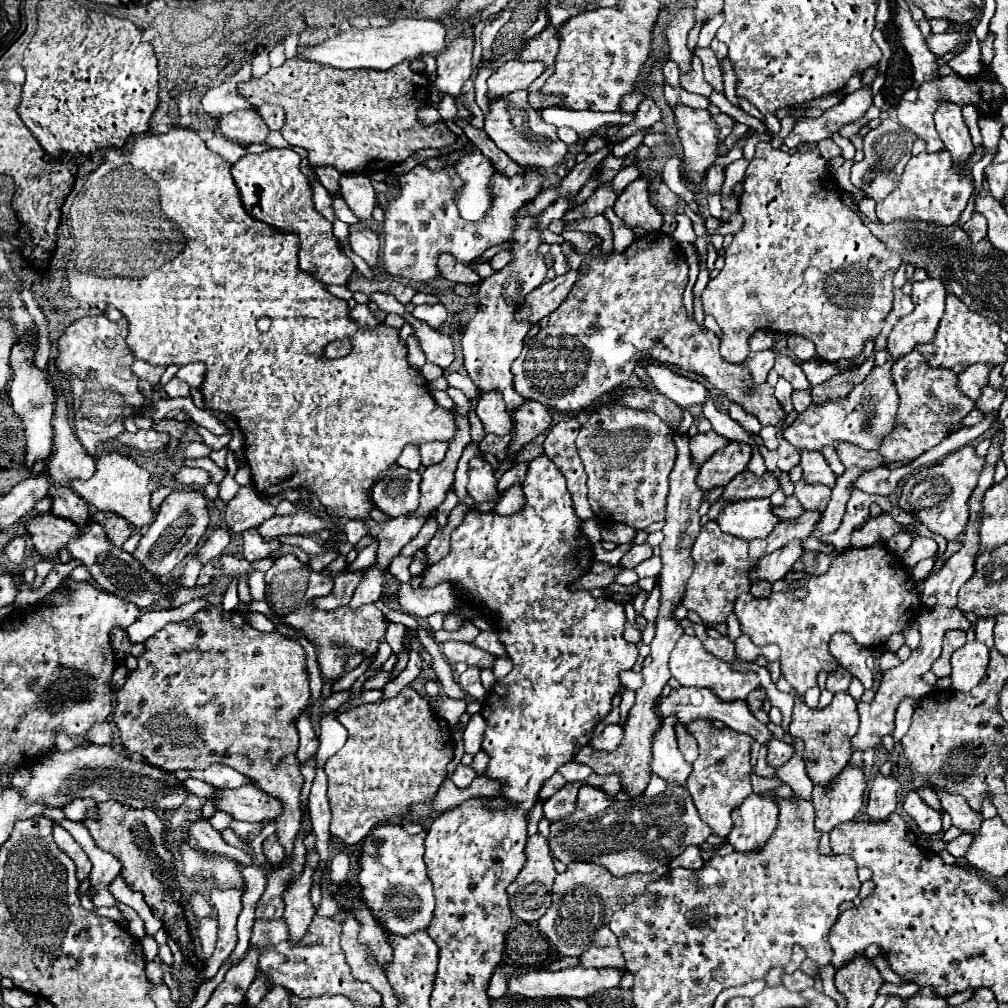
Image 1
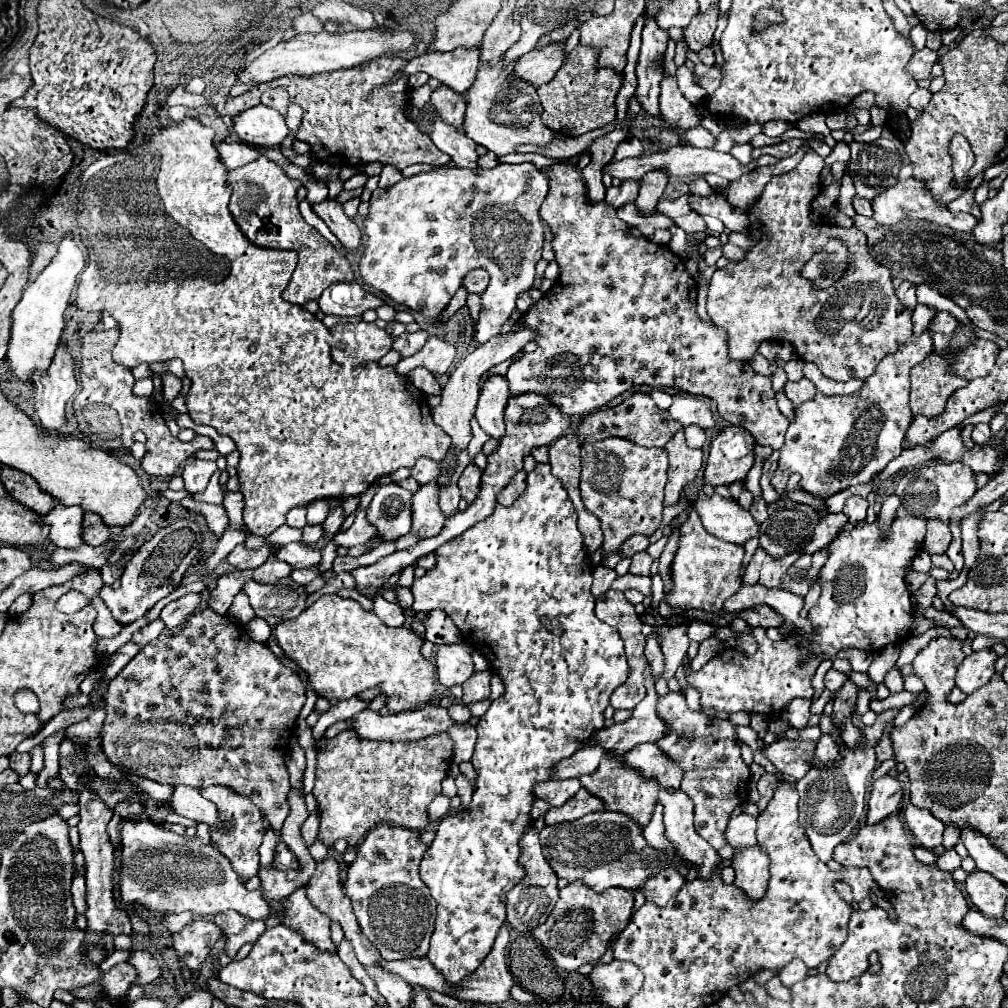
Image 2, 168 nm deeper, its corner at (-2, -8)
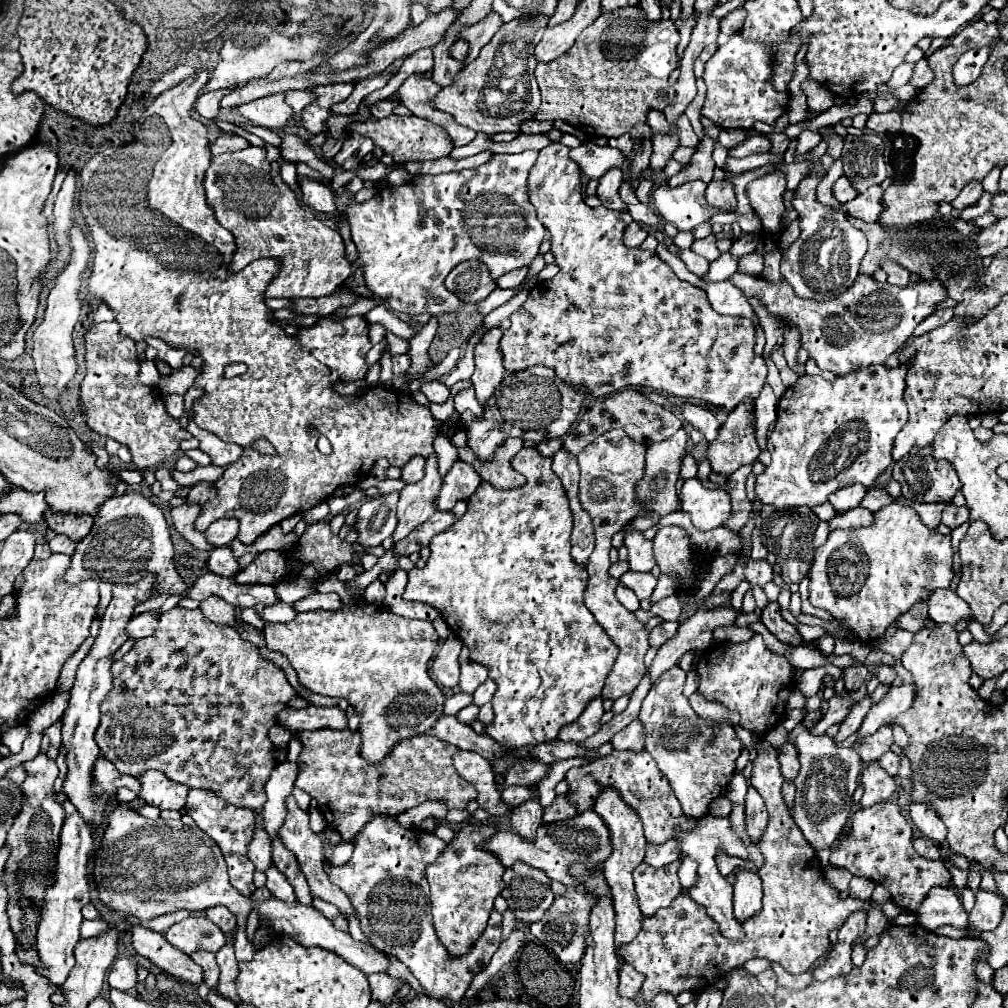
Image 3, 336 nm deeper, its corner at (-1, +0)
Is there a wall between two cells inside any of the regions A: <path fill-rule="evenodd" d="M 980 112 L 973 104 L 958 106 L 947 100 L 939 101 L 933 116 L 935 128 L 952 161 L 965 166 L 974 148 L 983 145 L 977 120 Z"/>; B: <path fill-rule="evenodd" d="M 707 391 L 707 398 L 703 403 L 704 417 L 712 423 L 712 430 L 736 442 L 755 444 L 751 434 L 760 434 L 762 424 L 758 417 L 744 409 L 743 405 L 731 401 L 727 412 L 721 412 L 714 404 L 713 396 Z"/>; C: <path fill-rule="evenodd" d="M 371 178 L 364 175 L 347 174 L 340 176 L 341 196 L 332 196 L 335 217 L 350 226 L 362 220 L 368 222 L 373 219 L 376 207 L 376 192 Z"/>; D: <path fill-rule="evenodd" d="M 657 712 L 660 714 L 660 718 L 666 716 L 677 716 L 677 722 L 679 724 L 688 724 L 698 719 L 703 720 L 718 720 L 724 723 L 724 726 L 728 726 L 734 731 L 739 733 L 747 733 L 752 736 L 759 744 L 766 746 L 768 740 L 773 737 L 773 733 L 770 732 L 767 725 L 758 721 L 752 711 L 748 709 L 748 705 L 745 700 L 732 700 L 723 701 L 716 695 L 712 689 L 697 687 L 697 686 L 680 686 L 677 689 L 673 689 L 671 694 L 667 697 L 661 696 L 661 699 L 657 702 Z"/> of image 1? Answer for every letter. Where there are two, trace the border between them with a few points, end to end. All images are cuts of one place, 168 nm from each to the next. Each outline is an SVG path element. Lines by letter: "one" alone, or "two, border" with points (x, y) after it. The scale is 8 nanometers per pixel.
A: two, border (961, 106), (961, 117), (966, 124), (972, 144), (975, 147)
B: two, border (726, 412), (738, 423), (750, 434)
C: two, border (341, 195), (347, 206), (362, 219)
D: one

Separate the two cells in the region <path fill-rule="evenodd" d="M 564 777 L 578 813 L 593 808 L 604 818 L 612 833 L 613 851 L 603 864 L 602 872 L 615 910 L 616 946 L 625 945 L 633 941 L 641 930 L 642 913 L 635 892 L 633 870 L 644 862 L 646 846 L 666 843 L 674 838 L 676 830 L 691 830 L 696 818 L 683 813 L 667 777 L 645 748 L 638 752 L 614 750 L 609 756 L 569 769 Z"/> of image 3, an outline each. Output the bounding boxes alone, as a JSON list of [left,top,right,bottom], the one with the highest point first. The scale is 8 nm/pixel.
[[564,748,696,844],[593,788,648,946]]

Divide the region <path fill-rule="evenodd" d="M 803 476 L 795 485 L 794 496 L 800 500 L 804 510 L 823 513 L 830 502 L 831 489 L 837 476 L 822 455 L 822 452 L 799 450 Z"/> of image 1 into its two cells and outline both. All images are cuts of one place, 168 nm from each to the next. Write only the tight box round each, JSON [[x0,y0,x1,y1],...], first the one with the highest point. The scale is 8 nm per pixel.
[[799,449,837,490],[794,479,831,514]]

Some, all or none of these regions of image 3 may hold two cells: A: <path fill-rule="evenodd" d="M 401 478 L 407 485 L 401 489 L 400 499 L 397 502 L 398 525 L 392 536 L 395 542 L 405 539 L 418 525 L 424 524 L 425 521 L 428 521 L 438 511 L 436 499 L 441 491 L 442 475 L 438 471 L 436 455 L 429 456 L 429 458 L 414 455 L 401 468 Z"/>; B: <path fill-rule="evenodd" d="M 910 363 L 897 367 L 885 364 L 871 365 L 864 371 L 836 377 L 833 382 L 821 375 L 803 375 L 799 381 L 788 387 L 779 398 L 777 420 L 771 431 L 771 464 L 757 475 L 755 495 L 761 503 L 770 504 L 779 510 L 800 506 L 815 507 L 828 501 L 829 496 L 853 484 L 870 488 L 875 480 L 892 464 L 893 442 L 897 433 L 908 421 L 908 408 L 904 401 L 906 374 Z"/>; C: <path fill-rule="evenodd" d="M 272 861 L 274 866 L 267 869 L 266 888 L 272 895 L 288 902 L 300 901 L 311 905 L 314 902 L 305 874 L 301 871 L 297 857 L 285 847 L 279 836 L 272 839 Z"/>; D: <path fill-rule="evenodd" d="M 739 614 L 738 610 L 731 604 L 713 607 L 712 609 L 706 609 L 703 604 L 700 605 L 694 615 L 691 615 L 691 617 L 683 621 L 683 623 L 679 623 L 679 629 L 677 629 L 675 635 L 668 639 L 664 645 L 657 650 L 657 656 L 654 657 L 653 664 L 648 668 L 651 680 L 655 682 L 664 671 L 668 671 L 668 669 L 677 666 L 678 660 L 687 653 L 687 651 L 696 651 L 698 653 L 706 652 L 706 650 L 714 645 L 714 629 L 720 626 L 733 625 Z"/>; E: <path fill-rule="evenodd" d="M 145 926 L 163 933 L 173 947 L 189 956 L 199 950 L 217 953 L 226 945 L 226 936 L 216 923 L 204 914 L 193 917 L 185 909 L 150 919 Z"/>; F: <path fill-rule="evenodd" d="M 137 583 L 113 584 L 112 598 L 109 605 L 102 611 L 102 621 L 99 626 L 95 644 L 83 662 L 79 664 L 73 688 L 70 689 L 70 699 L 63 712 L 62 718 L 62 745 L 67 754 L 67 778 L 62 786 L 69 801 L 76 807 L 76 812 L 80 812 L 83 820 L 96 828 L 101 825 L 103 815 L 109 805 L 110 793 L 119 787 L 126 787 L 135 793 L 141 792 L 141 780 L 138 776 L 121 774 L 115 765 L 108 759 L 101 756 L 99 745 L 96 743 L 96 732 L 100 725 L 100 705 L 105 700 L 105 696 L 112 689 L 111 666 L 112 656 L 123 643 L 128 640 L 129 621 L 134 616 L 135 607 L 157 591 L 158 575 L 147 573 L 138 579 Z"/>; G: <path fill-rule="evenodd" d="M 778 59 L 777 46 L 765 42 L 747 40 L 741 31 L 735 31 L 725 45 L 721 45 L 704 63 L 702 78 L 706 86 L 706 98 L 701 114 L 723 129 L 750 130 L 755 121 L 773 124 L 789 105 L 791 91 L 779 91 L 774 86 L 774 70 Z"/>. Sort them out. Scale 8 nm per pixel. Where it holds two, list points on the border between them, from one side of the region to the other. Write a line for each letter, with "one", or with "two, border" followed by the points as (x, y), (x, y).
A: two, border (426, 458), (423, 476), (416, 482), (409, 482), (407, 484)
B: one
C: two, border (273, 866), (292, 887), (296, 900)
D: one
E: two, border (190, 915), (173, 923), (164, 933)
F: two, border (100, 755), (93, 767), (95, 787), (100, 792), (109, 794)
G: one

